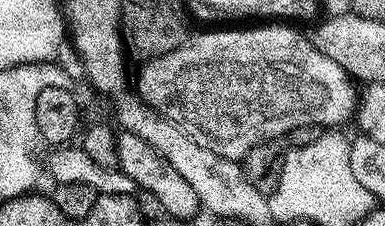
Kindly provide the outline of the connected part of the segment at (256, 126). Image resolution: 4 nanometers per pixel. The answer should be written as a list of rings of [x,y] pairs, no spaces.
[[[251,24],[248,30],[211,30],[208,34],[199,34],[184,42],[180,50],[158,54],[142,63],[139,69],[139,94],[144,103],[157,115],[162,115],[168,121],[175,123],[201,148],[209,148],[209,152],[217,152],[217,156],[242,160],[249,148],[257,148],[257,144],[267,142],[271,138],[282,139],[291,131],[302,126],[318,126],[320,128],[339,128],[346,118],[350,119],[357,108],[357,90],[354,90],[352,79],[333,60],[321,52],[317,52],[314,41],[303,34],[298,34],[291,24]]]

